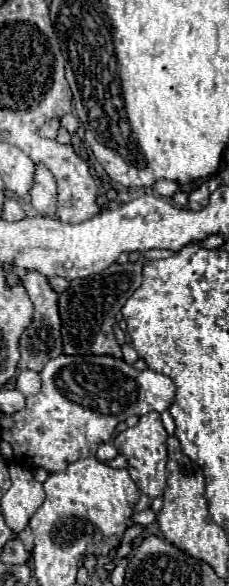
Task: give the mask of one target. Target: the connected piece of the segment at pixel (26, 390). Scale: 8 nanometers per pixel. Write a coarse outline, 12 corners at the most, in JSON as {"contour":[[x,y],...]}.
{"contour":[[20,371],[16,389],[26,397],[40,391],[36,371]]}

